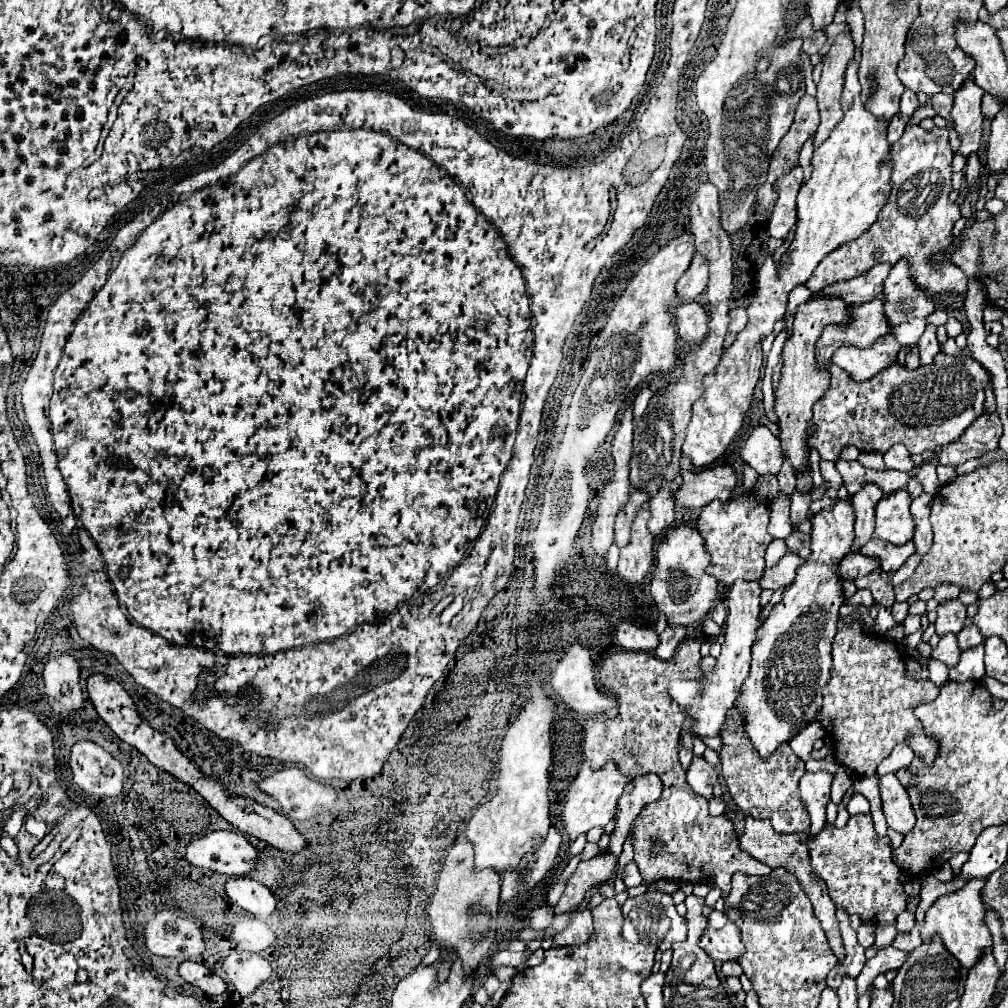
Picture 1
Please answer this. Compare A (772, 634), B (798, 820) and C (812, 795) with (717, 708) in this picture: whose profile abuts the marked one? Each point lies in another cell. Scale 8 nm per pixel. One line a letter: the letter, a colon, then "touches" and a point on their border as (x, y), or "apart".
A: touches (749, 665)
B: touches (725, 720)
C: apart

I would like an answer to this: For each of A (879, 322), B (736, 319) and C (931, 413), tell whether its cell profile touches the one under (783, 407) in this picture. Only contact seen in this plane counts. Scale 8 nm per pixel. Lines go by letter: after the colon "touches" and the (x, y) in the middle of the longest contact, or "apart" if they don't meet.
A: touches (824, 329)
B: apart
C: touches (815, 402)

